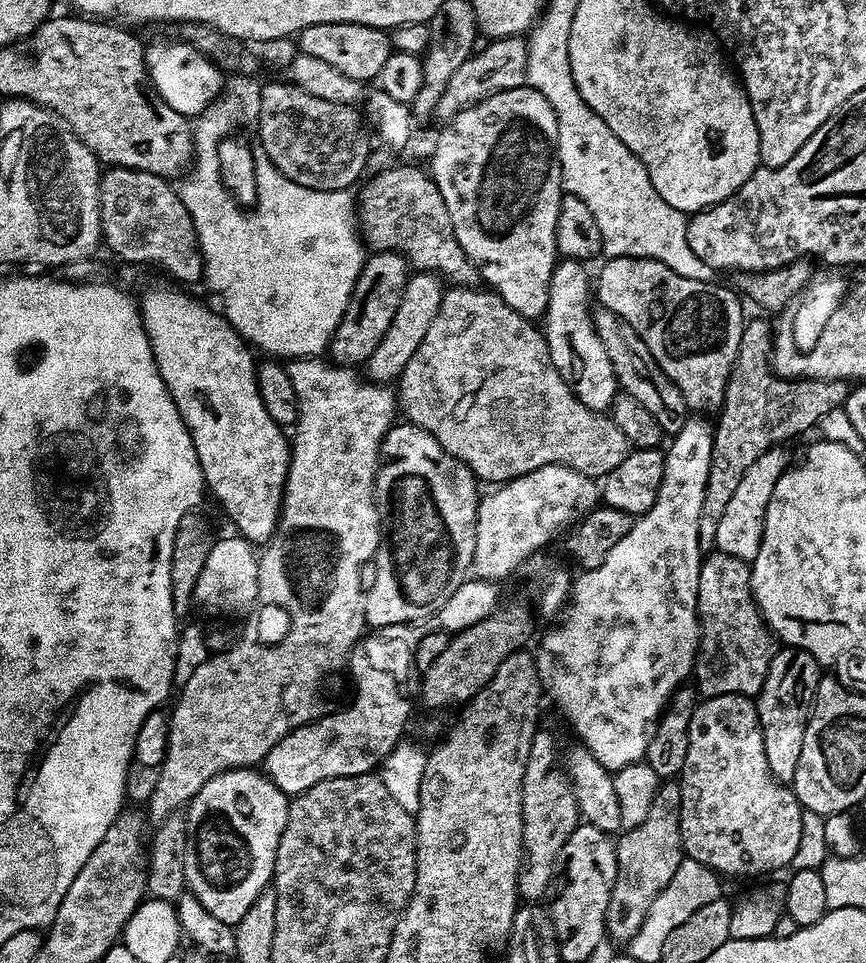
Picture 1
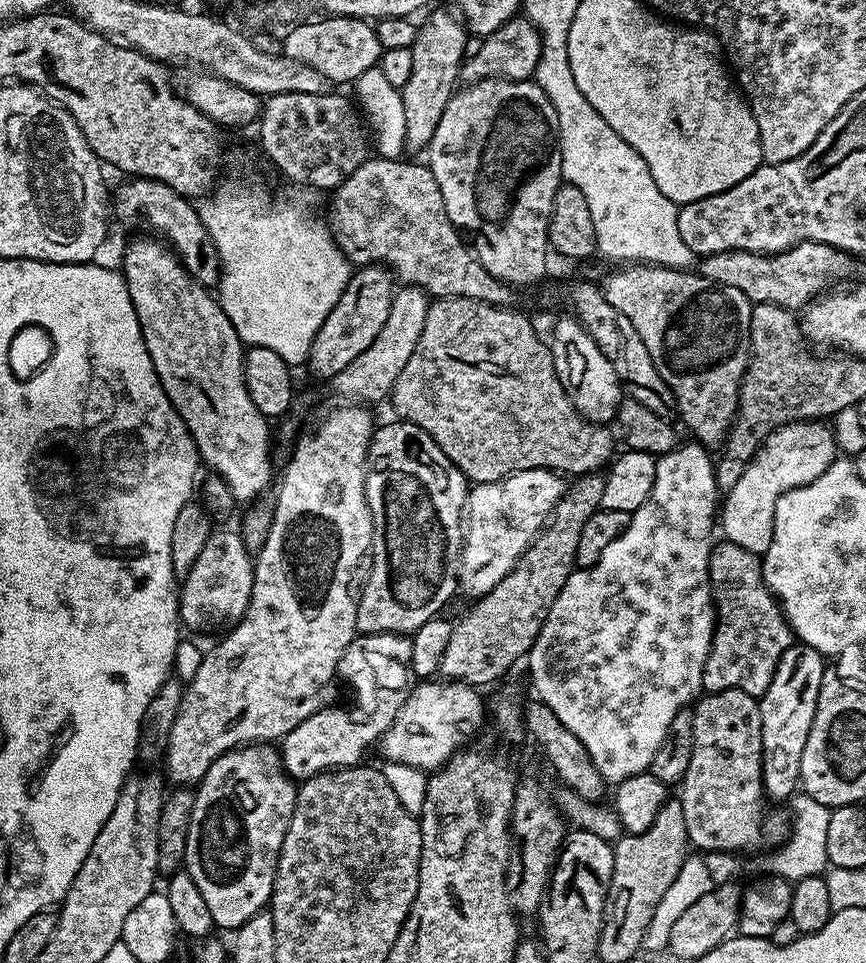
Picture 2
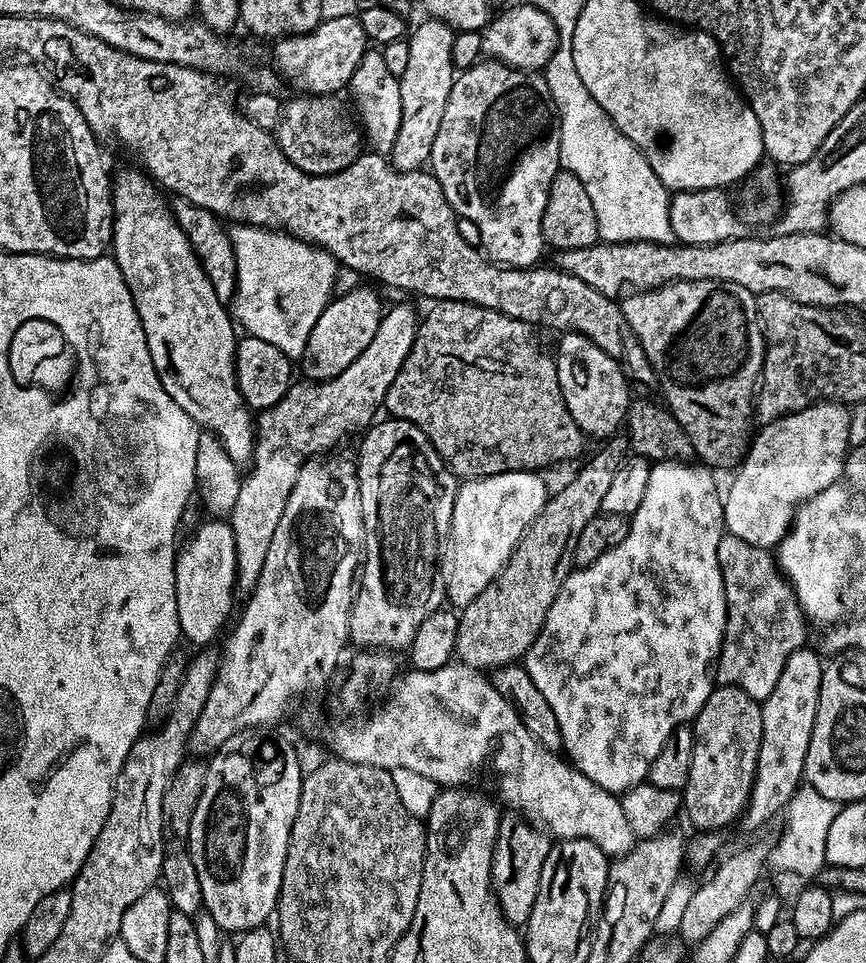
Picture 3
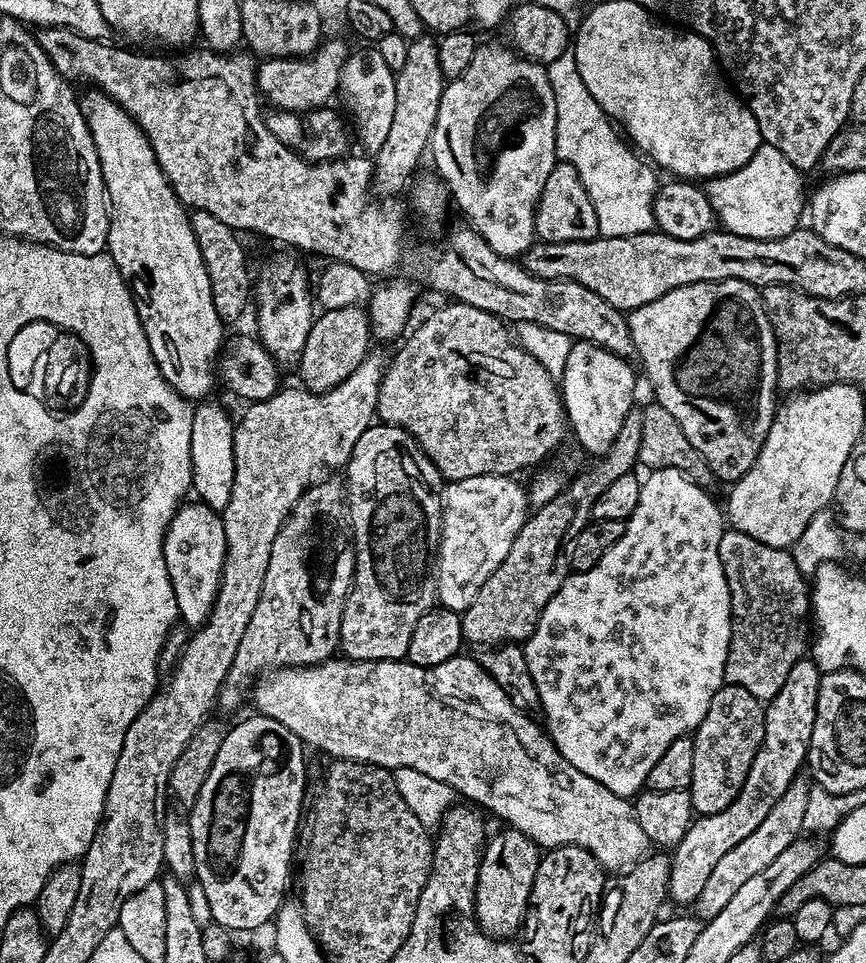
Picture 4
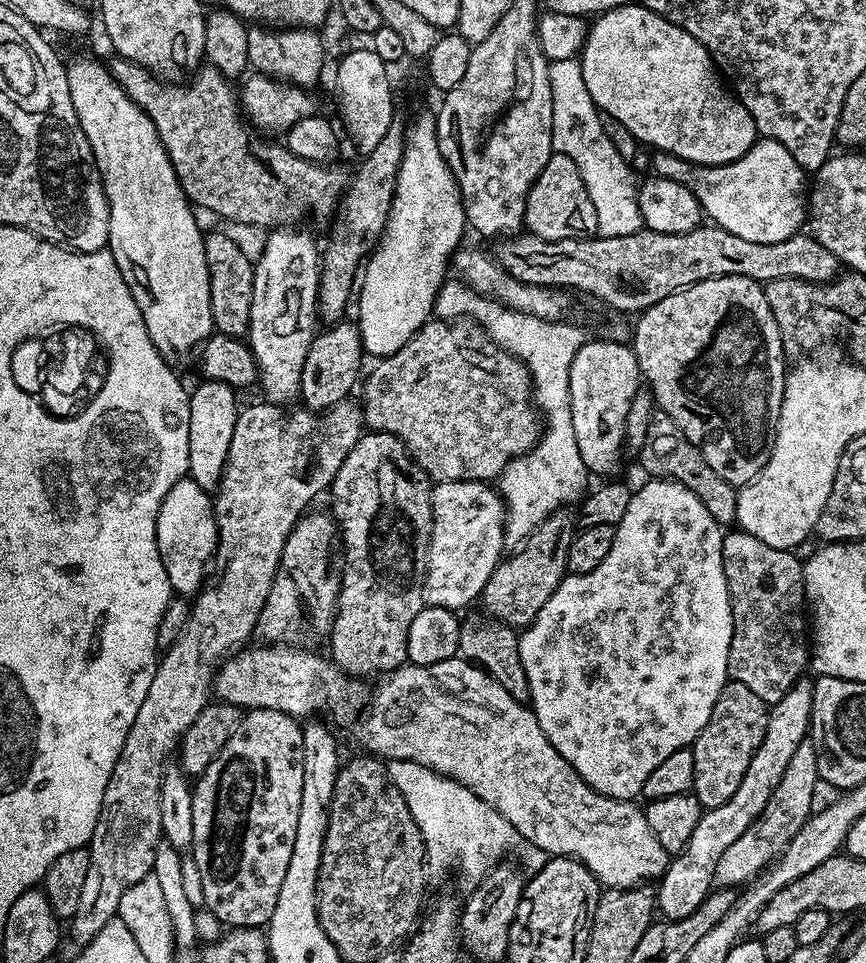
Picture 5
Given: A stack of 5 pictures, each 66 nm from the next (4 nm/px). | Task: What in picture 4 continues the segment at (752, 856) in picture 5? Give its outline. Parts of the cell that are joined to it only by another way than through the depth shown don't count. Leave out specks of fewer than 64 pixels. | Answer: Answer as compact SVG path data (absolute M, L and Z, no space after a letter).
M804 774L798 775L796 780L790 782L786 794L782 794L782 798L778 798L778 802L774 802L770 814L766 814L766 818L760 823L758 830L754 830L754 834L750 834L747 838L742 838L742 842L738 842L738 846L730 846L730 850L726 850L724 857L710 873L710 879L707 880L702 894L698 894L696 899L694 912L701 921L706 922L710 918L714 918L714 914L718 914L718 910L722 910L722 906L726 906L726 902L733 898L745 881L749 881L754 874L761 873L766 866L770 866L770 862L774 862L774 858L778 858L778 854L782 854L782 850L786 850L786 846L801 839L804 830L803 818L806 802L808 802L811 788L809 777Z

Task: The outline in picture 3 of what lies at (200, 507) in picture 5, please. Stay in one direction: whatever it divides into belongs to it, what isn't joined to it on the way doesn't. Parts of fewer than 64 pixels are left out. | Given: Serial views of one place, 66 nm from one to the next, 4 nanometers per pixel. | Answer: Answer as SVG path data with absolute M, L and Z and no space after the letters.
M210 518L203 521L190 540L176 553L175 609L183 639L196 646L208 646L230 616L236 588L237 550L229 521Z

